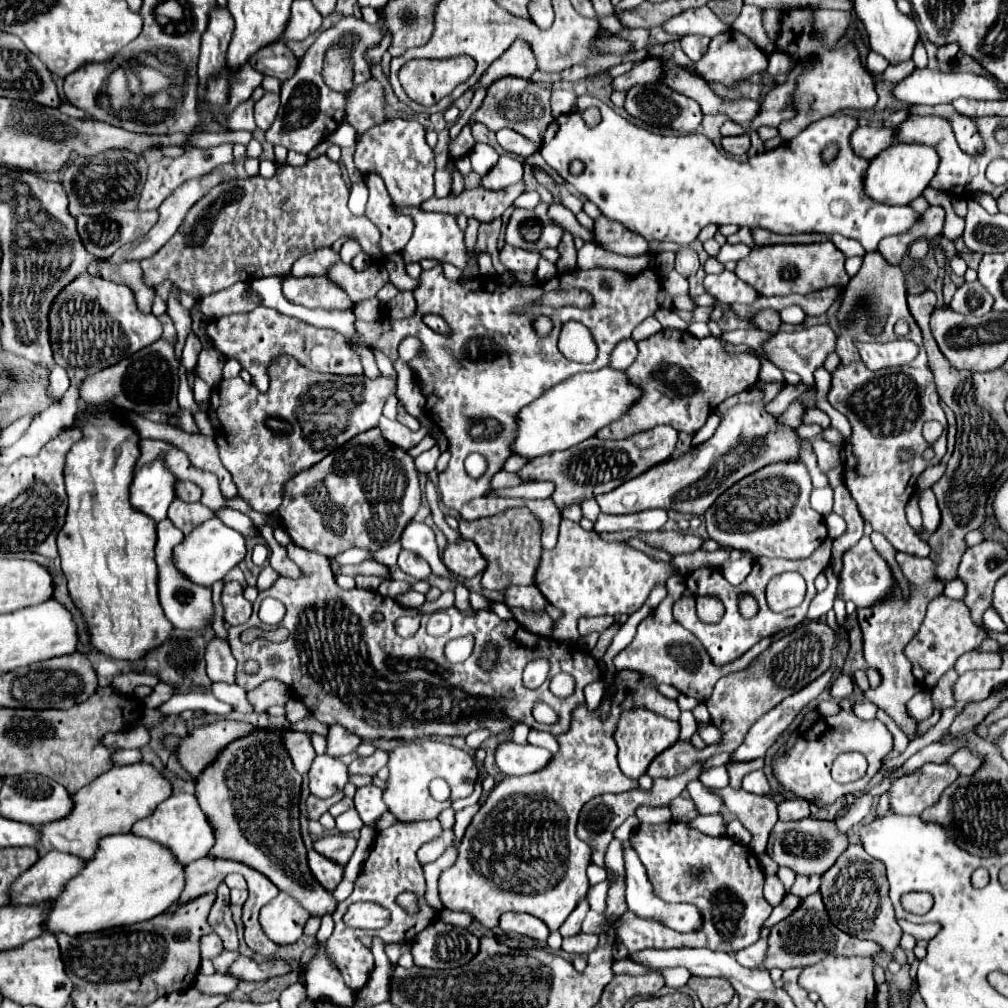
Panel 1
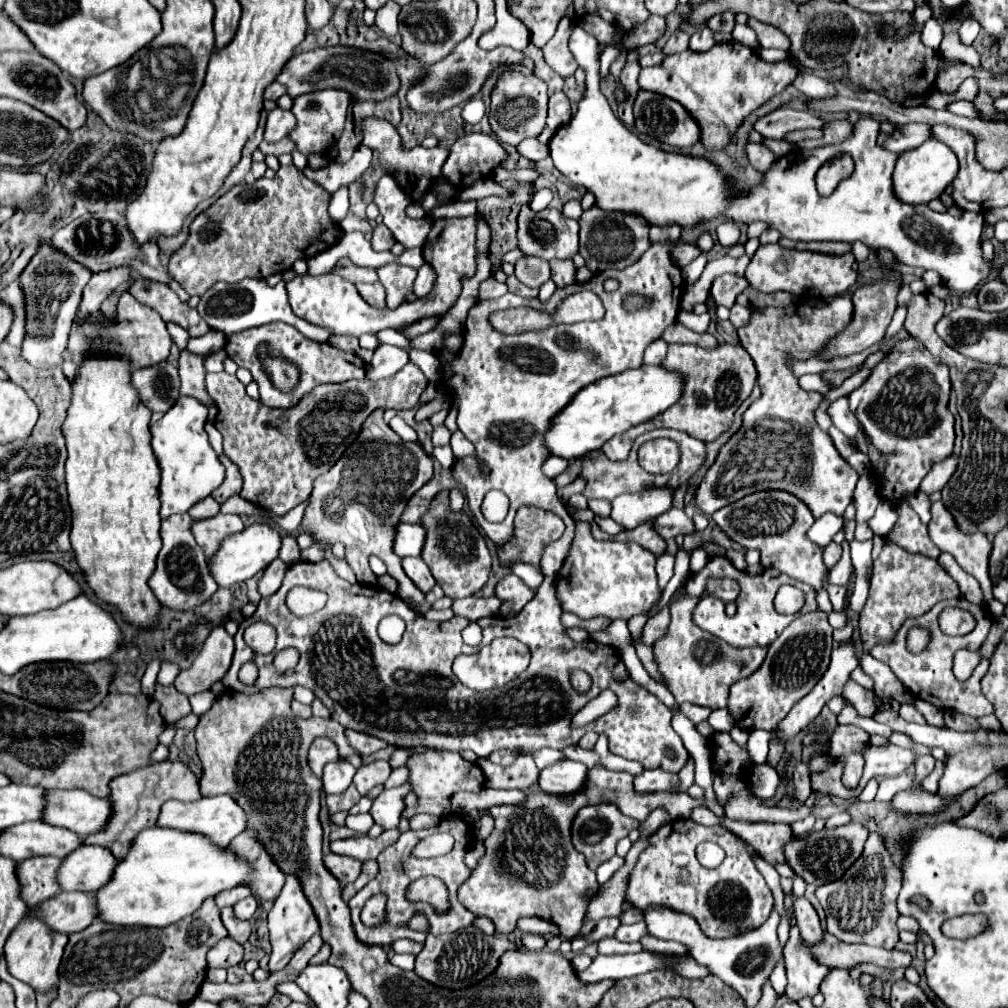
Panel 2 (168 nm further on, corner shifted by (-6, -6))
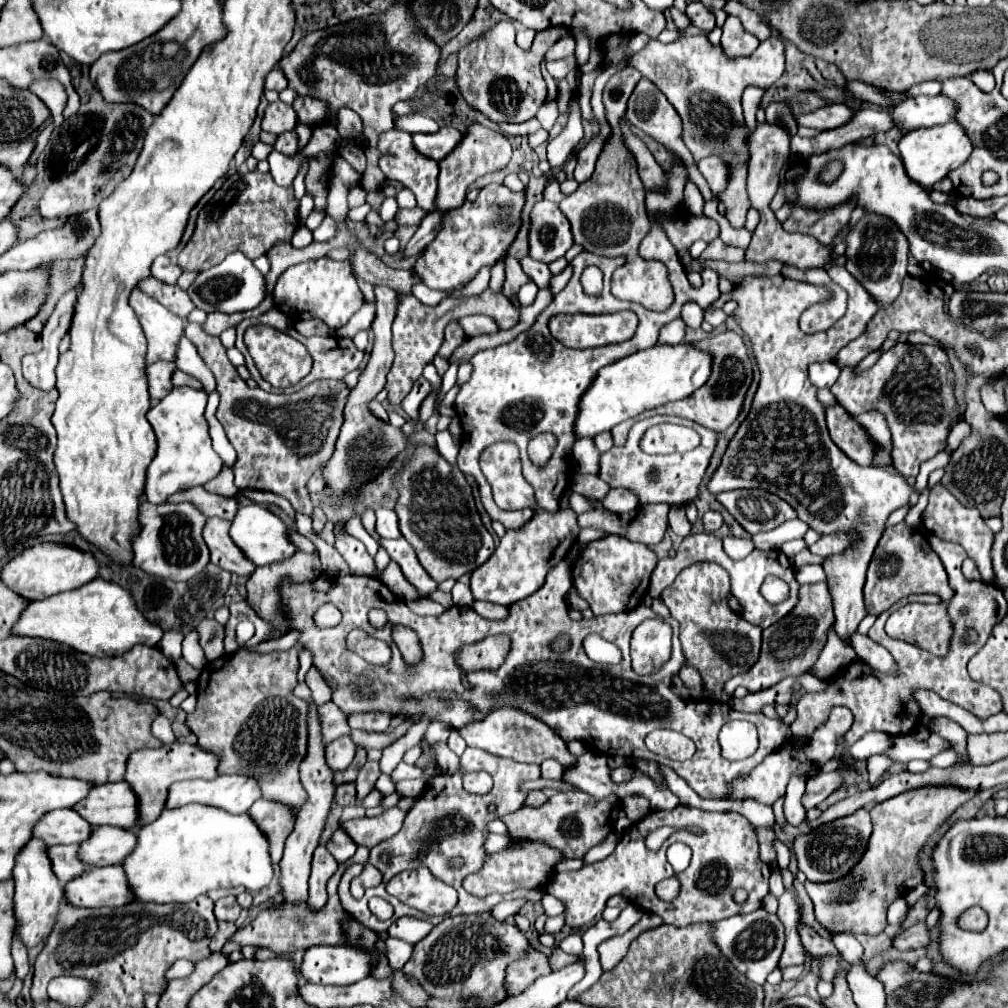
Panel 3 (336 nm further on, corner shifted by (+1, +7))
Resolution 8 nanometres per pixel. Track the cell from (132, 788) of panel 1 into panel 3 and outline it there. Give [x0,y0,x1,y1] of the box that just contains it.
[124,743,218,827]

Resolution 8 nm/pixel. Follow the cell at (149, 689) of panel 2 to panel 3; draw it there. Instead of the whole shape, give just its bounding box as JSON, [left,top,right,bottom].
[10,577,164,657]

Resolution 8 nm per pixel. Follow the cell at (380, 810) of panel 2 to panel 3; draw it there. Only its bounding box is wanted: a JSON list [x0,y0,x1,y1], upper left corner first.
[392,761,424,781]

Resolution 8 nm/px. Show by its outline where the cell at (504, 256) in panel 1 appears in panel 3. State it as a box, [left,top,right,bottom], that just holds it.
[520,257,550,287]

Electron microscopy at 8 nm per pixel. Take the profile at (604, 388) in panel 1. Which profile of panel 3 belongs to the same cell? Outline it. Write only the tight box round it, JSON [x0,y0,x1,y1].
[574,343,710,437]

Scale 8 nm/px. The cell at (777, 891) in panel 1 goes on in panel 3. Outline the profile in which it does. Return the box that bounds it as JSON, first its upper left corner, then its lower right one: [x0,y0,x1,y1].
[710,907,784,985]

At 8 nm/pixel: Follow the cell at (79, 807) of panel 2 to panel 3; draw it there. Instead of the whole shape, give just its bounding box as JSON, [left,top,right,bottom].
[72,781,138,829]

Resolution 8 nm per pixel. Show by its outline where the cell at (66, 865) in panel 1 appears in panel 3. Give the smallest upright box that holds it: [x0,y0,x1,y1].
[78,825,136,867]

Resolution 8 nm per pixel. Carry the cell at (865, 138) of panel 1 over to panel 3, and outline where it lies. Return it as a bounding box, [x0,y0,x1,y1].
[894,95,954,133]

